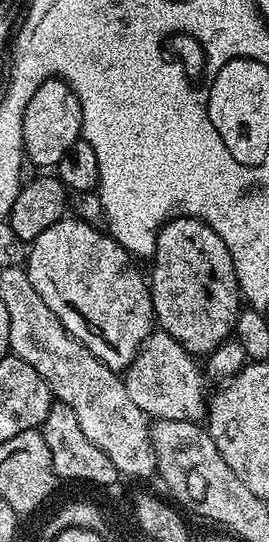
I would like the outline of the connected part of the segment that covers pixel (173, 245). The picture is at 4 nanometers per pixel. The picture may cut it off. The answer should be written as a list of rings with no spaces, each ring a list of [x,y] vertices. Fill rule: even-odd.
[[[173,216],[156,235],[156,255],[151,257],[150,264],[154,320],[166,334],[170,334],[170,338],[178,341],[193,357],[204,358],[233,335],[236,319],[242,311],[240,283],[236,280],[234,262],[226,242],[222,242],[210,226],[193,216]]]

